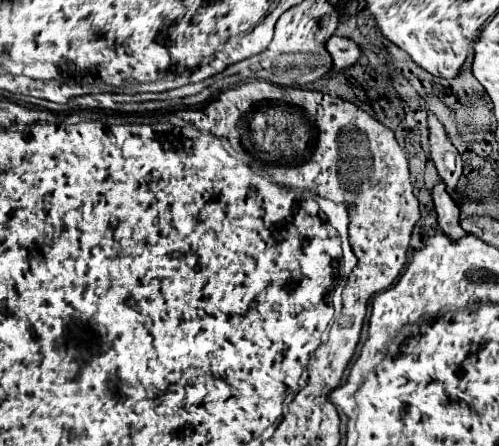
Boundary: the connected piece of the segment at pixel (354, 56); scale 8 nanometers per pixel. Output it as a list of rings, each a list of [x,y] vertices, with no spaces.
[[[332,36],[326,50],[332,56],[332,68],[326,76],[330,76],[332,72],[340,72],[344,68],[350,68],[358,58],[360,58],[360,46],[348,38],[340,38],[340,36]]]

